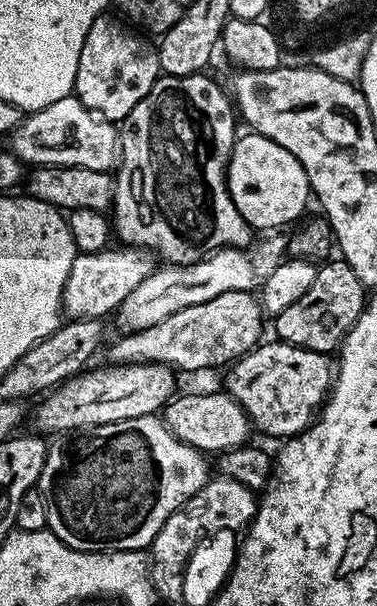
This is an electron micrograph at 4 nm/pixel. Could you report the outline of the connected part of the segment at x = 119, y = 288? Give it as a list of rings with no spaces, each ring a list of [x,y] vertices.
[[[109,247],[102,252],[78,253],[70,267],[70,275],[66,279],[62,309],[69,318],[81,321],[82,319],[101,319],[115,314],[116,310],[151,273],[154,272],[155,256],[145,249],[134,247]]]

